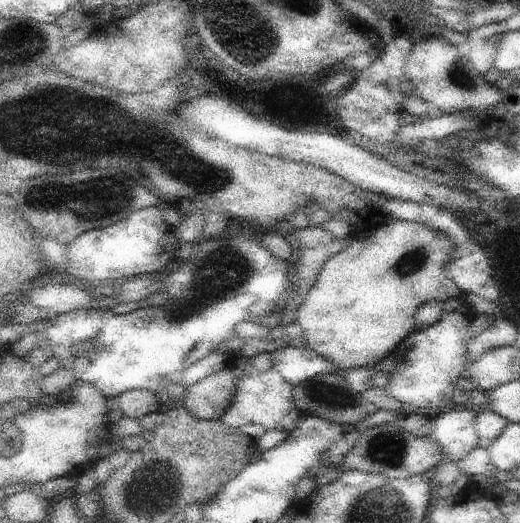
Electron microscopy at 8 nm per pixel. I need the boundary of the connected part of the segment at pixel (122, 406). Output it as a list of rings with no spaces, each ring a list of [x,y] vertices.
[[[132,389],[123,392],[118,398],[116,415],[126,416],[133,419],[141,419],[153,412],[158,411],[161,405],[159,393],[150,389]]]

